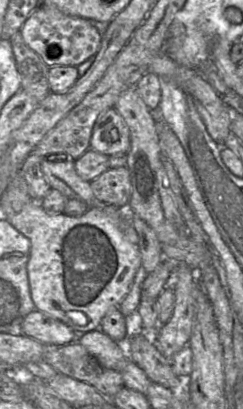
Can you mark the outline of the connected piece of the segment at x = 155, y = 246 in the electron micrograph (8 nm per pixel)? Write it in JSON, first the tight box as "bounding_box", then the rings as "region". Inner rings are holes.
{"bounding_box":[131,216,164,273],"region":[[[131,216],[131,224],[138,235],[138,246],[141,254],[141,272],[151,273],[164,259],[160,243],[153,229],[141,218]]]}

